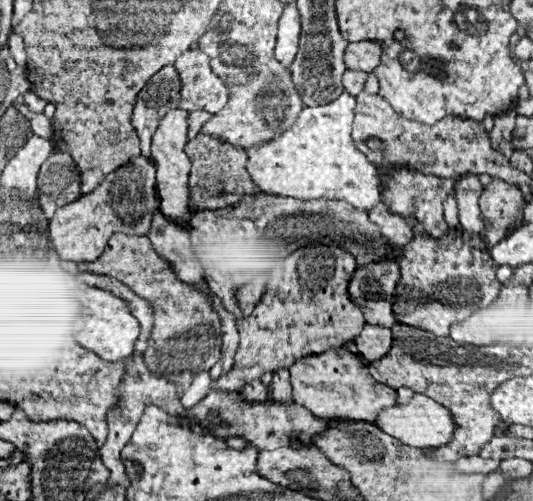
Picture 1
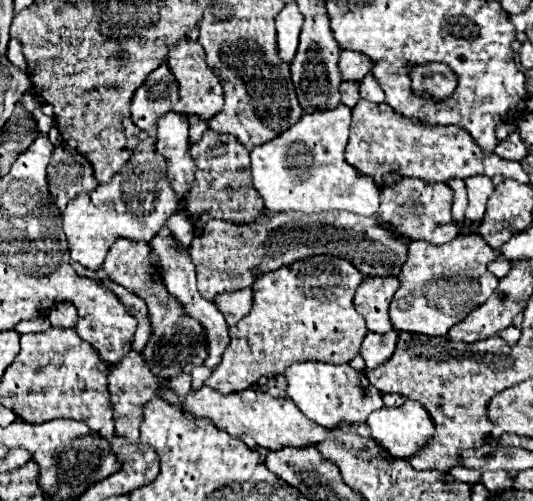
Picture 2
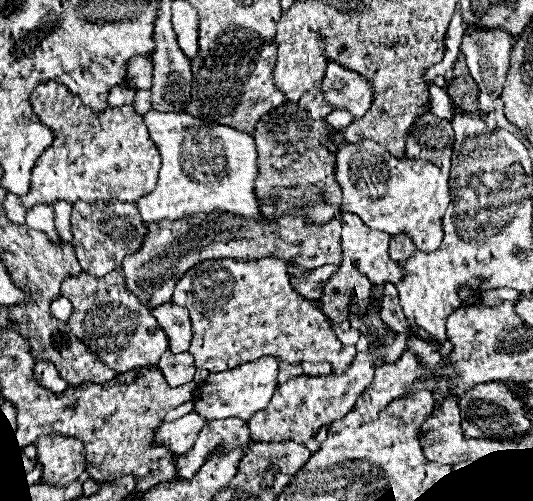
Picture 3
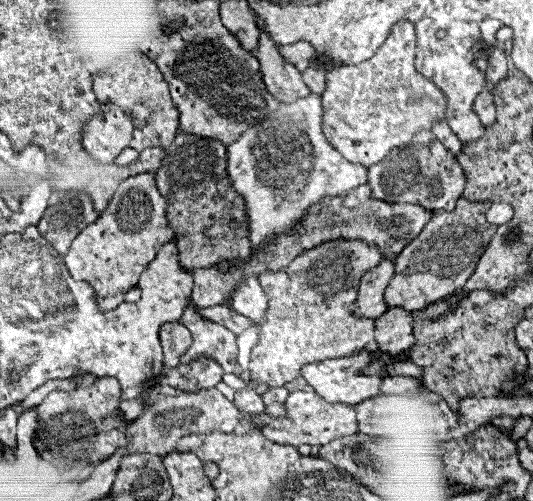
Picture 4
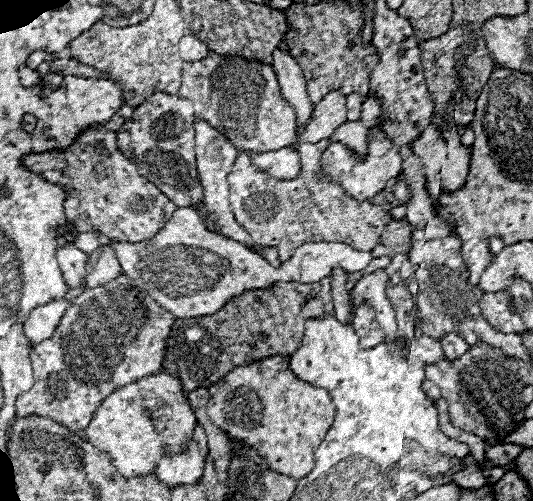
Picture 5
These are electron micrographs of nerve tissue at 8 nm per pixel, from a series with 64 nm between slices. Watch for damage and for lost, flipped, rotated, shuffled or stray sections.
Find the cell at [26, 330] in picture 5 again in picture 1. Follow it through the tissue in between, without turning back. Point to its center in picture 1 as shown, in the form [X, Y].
[289, 33]

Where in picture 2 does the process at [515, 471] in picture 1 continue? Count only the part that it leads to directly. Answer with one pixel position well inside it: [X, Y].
[494, 481]

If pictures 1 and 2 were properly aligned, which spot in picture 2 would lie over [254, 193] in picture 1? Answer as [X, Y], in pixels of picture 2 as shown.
[257, 201]

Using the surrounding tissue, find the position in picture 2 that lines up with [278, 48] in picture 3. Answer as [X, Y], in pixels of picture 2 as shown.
[207, 68]

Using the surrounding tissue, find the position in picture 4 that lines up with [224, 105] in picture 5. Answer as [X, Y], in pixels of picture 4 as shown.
[440, 241]

